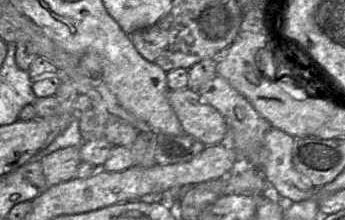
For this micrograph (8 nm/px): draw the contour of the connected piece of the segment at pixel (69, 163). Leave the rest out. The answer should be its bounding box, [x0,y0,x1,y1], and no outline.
[40,146,81,187]

